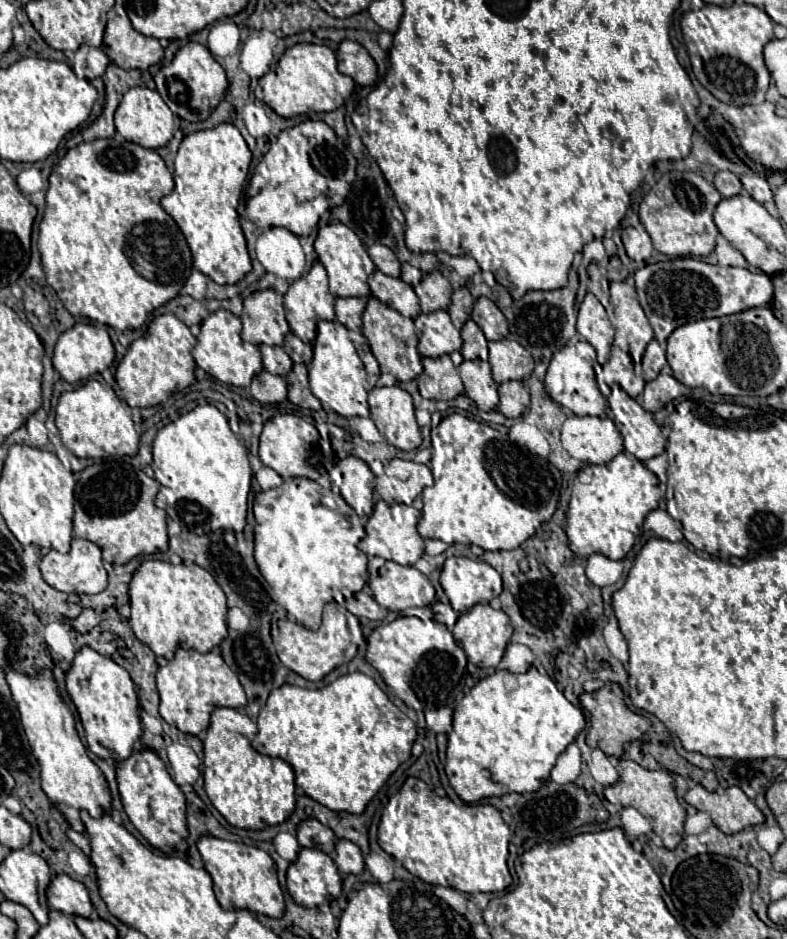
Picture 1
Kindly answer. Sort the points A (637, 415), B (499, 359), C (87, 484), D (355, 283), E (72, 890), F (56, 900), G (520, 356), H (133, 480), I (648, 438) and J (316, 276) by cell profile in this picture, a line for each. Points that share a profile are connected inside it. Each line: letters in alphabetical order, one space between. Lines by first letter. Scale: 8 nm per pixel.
A I
B G
C H
D
E F
J

